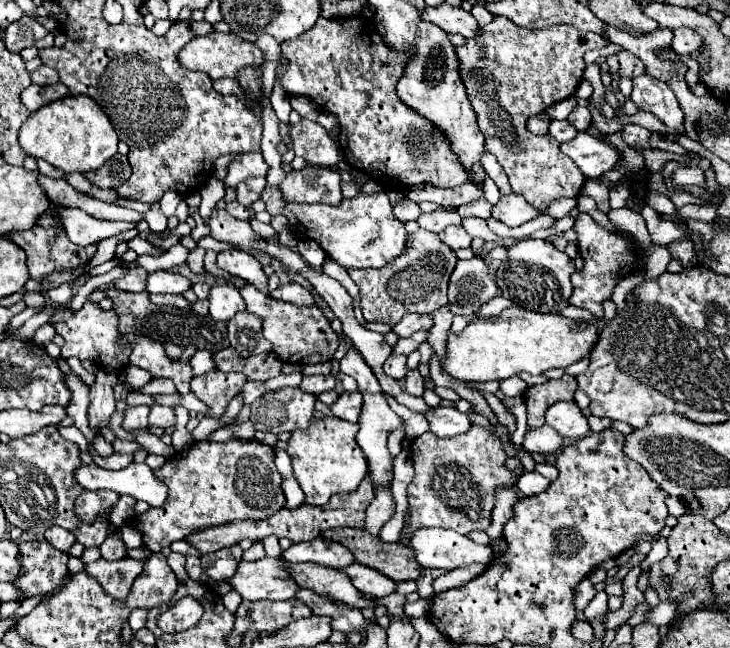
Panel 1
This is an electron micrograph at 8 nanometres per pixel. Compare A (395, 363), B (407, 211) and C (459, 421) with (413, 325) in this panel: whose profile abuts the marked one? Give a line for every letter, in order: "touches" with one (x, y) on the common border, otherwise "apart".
A: apart
B: apart
C: apart

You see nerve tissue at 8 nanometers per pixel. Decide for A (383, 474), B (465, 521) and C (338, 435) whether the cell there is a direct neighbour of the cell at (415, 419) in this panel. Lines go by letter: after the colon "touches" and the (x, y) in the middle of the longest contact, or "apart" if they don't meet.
A: touches (390, 407)
B: touches (418, 436)
C: apart

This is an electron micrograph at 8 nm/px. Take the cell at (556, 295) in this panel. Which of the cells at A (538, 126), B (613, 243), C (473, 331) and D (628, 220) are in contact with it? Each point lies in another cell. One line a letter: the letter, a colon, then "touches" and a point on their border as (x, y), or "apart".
A: apart
B: touches (572, 286)
C: touches (535, 310)
D: apart

